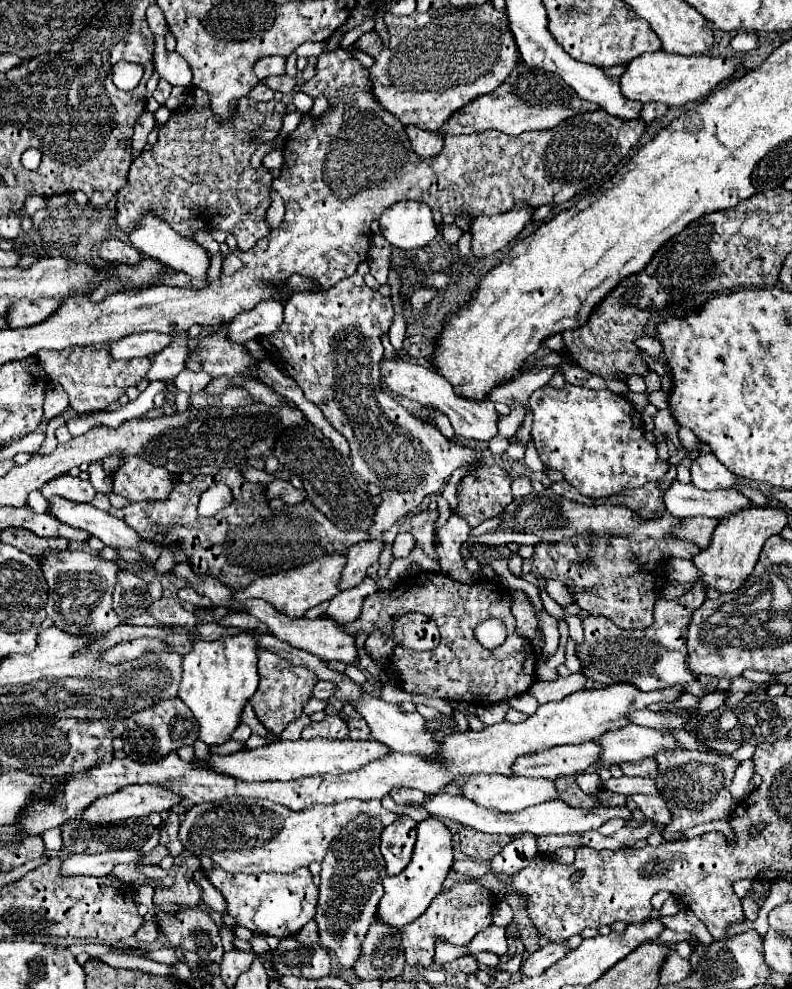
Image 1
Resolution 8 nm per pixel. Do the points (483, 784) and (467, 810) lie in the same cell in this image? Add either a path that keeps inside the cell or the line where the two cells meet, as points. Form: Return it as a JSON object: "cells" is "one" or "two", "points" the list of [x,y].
{"cells":"two","points":[[460,794],[485,809],[505,813],[522,811],[527,807],[558,798]]}

